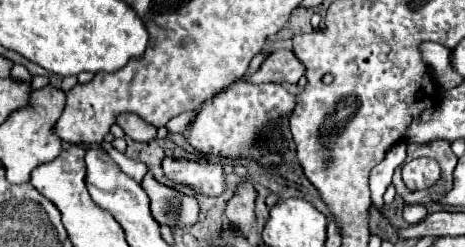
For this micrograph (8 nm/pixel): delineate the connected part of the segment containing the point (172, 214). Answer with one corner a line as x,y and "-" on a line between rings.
149,173
145,175
141,187
151,199
151,215
155,221
165,223
169,227
173,225
191,225
197,221
199,207
193,201
193,197
187,197
183,193
177,193
161,183
157,183

